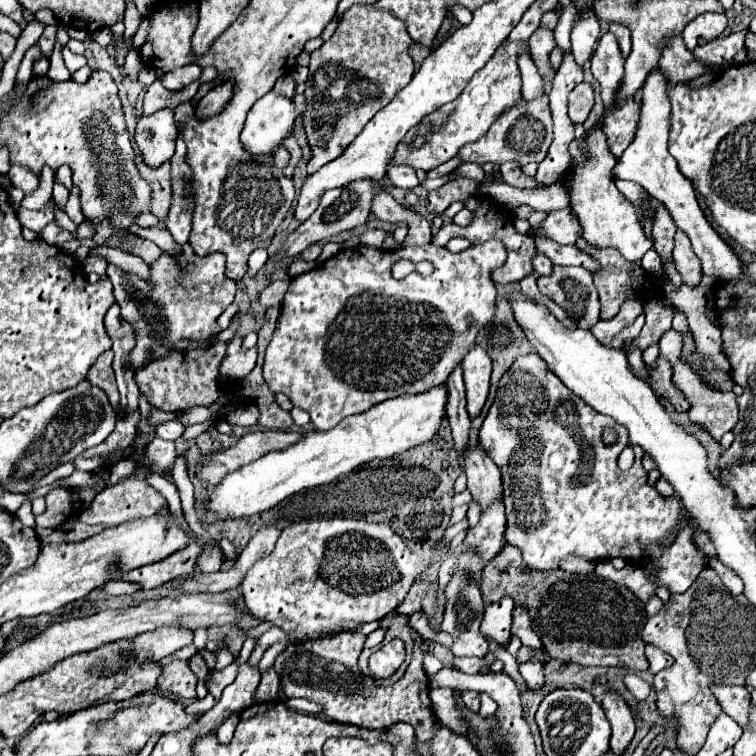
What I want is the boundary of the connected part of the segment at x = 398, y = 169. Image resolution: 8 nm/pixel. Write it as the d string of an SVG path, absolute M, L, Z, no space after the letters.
M390 165L388 167L388 179L402 189L414 189L418 185L416 171L408 165Z

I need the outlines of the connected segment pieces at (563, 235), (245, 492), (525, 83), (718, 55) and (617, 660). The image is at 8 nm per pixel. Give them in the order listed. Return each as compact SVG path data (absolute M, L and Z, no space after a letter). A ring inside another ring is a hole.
M558 209L546 215L540 231L530 231L530 233L540 237L550 237L562 245L568 245L582 235L582 229L578 229L578 221L574 221L570 209Z
M442 383L424 393L386 399L374 405L370 411L346 417L326 433L304 433L302 441L290 445L288 449L268 453L266 457L228 473L228 477L224 477L224 481L210 495L206 521L212 523L224 517L250 517L262 513L302 489L328 485L336 477L348 475L364 463L374 459L390 459L430 441L440 431L442 419L446 417L446 397L446 383Z
M522 55L518 59L518 67L522 73L522 99L532 101L536 97L542 97L546 93L546 89L544 89L542 75L538 73L534 61L528 55Z
M738 31L738 33L730 33L728 37L718 37L714 41L708 41L704 45L698 45L694 49L696 57L702 61L702 63L710 63L710 65L720 65L724 61L730 61L734 59L734 55L742 49L746 49L746 35L748 31Z
M504 545L502 551L498 551L490 563L484 567L480 575L480 593L484 599L484 605L490 601L498 601L502 597L512 597L514 605L522 605L532 621L532 629L542 639L544 651L550 653L552 659L560 659L564 663L576 663L576 665L600 665L600 667L624 667L634 671L646 671L648 661L644 657L644 641L642 641L642 627L646 623L646 611L644 603L630 593L626 587L620 587L612 583L610 579L598 577L598 575L572 575L562 569L554 571L534 571L528 565L524 565L520 557L520 549L512 545Z

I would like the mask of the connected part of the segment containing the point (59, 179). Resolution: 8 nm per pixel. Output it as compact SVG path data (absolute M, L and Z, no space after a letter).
M68 165L60 167L60 169L54 173L54 181L56 181L56 183L62 183L68 191L72 191L72 173L70 173L70 167L68 167Z

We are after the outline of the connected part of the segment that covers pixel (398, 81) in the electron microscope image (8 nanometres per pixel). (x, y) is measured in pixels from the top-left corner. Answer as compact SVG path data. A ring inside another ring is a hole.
M352 5L336 33L312 53L310 75L306 81L308 107L304 111L304 129L312 147L312 159L308 173L318 171L328 161L336 159L346 145L362 131L362 125L386 107L402 87L410 83L414 75L409 48L414 39L406 33L406 27L390 13L378 13L368 5Z

